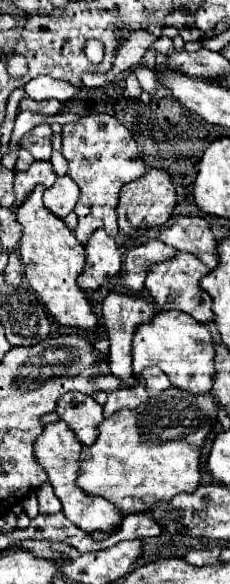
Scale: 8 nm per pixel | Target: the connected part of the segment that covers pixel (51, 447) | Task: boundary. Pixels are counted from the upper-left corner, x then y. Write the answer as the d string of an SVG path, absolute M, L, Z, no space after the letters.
M58 420L58 422L52 422L52 424L46 424L46 426L44 426L42 436L36 438L34 456L36 456L36 460L40 462L40 466L46 470L48 480L50 480L56 496L58 496L60 502L62 502L62 512L64 512L64 516L66 516L72 524L76 524L78 528L82 528L82 530L86 530L86 532L112 530L112 528L120 526L120 522L122 522L120 512L118 512L110 502L106 502L104 498L88 496L86 492L82 492L82 490L76 486L76 470L78 470L78 464L76 464L76 462L78 462L80 448L82 448L82 444L76 440L76 436L74 436L74 432L68 428L68 424L64 424L62 420Z

